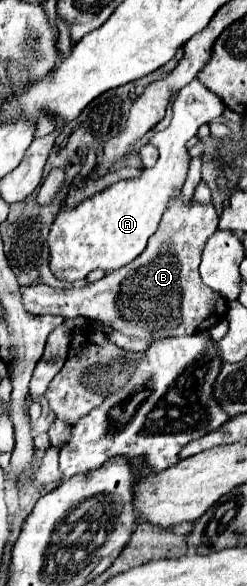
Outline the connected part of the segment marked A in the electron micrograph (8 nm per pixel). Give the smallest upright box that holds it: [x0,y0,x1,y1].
[48,78,226,282]

